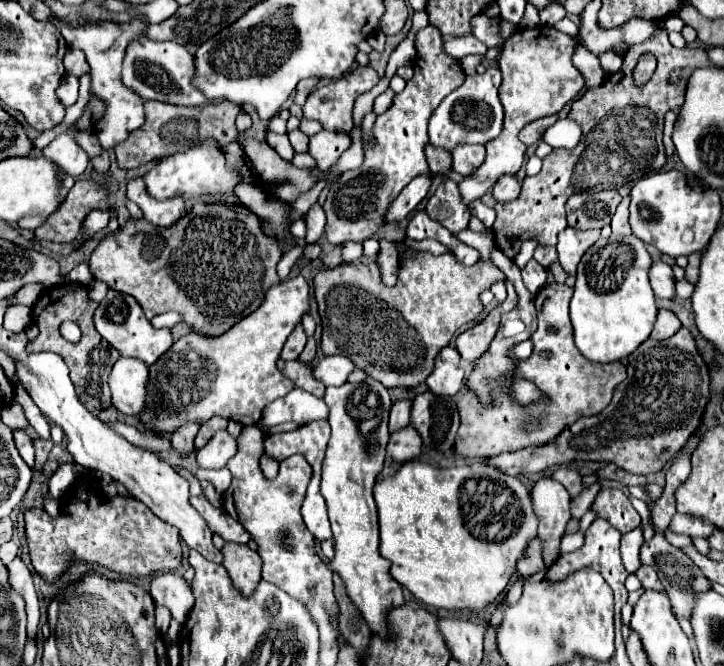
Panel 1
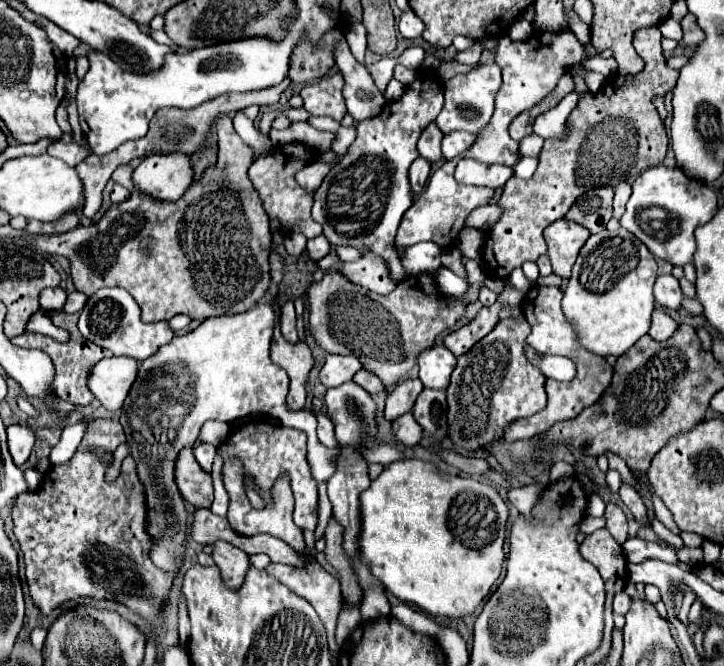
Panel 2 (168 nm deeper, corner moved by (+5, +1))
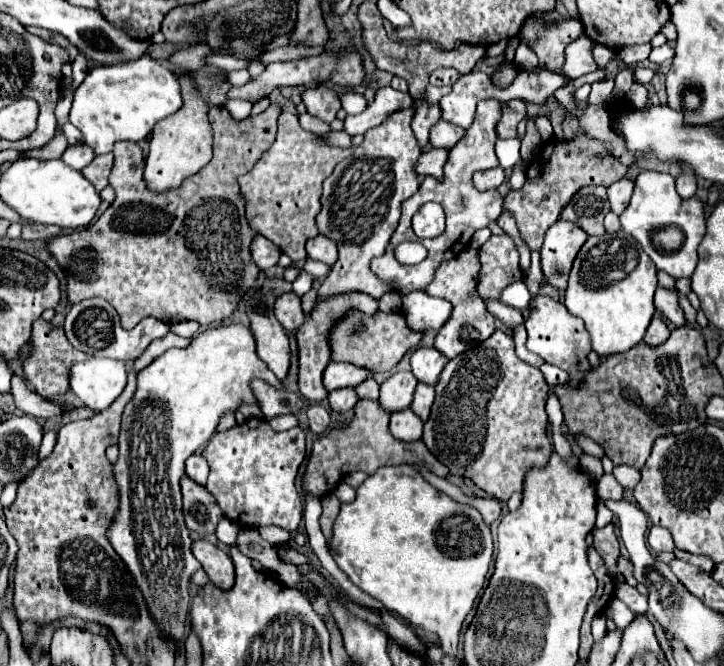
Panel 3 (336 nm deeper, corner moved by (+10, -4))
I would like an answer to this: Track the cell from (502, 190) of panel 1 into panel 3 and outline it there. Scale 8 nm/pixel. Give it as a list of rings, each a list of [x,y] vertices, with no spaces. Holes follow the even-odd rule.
[[[498,166],[498,168],[492,168],[492,170],[484,170],[484,172],[476,172],[472,176],[472,184],[476,190],[484,192],[484,190],[490,190],[490,188],[498,188],[500,184],[504,182],[504,170]]]

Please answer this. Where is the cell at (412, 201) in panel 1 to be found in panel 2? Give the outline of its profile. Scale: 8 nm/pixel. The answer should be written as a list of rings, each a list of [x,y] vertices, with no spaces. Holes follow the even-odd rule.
[[[417,157],[417,161],[413,161],[413,165],[409,169],[409,181],[411,181],[411,187],[415,193],[423,191],[425,181],[429,177],[429,171],[431,171],[431,163],[427,159]]]

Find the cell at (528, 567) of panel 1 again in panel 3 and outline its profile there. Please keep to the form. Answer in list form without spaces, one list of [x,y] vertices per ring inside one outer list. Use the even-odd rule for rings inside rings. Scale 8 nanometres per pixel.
[[[607,524],[604,528],[595,527],[592,530],[592,536],[594,536],[594,548],[606,560],[606,566],[608,566],[614,581],[617,581],[617,584],[624,582],[624,577],[622,574],[618,574],[616,566],[618,556],[620,556],[620,548],[618,548],[618,538],[614,534],[614,524]]]

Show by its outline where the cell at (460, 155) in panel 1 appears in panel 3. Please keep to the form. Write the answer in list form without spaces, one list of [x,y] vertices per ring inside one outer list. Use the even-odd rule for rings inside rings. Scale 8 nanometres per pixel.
[[[438,122],[438,126],[434,126],[434,130],[430,132],[430,146],[432,148],[442,148],[442,150],[450,150],[454,148],[464,136],[464,130],[458,126],[450,126],[450,122]]]

